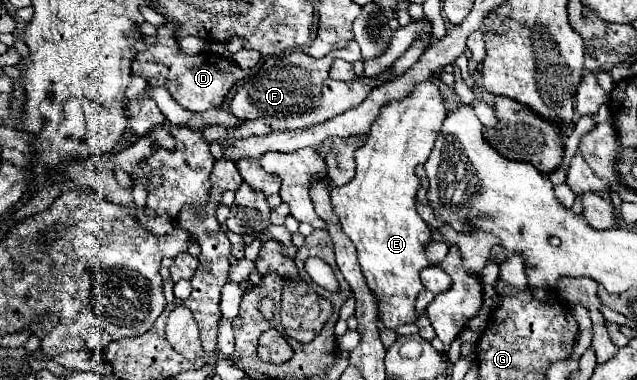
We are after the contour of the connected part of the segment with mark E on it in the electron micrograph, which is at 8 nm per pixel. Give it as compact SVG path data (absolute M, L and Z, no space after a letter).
M432 77L416 85L410 97L388 103L374 121L366 143L356 149L356 177L344 187L330 187L332 209L358 249L362 273L378 301L378 317L388 329L416 321L416 297L424 291L420 271L432 265L424 255L432 233L414 207L420 187L414 169L430 157L446 115L438 81Z

